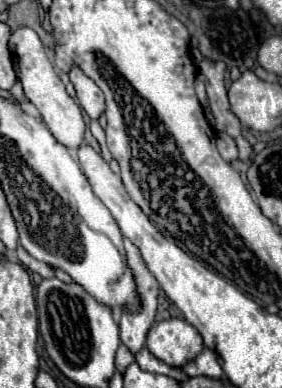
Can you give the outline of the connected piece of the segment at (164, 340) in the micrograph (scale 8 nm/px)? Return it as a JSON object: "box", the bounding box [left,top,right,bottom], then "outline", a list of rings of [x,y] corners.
{"box":[147,318,203,368],"outline":[[[171,318],[155,324],[149,330],[147,350],[167,366],[183,368],[203,350],[203,340],[189,322]]]}

